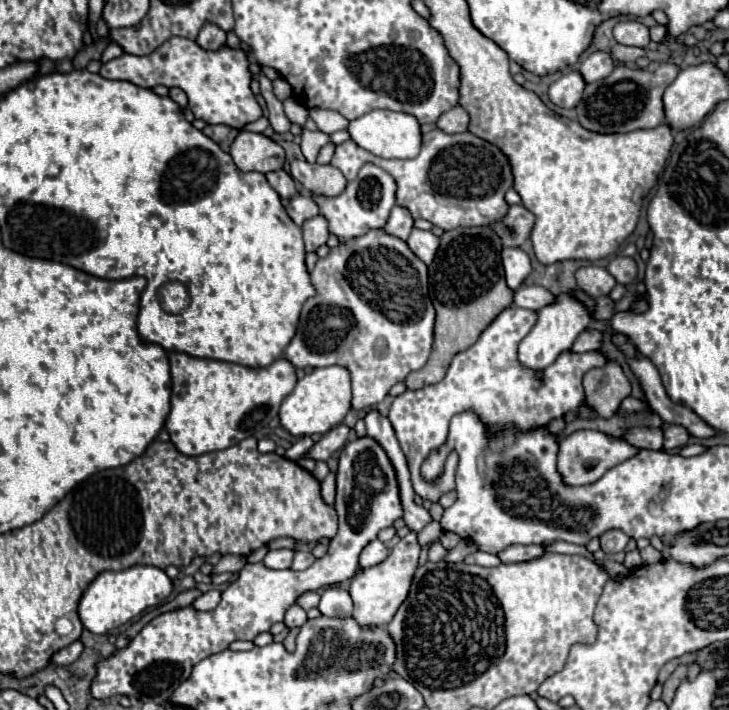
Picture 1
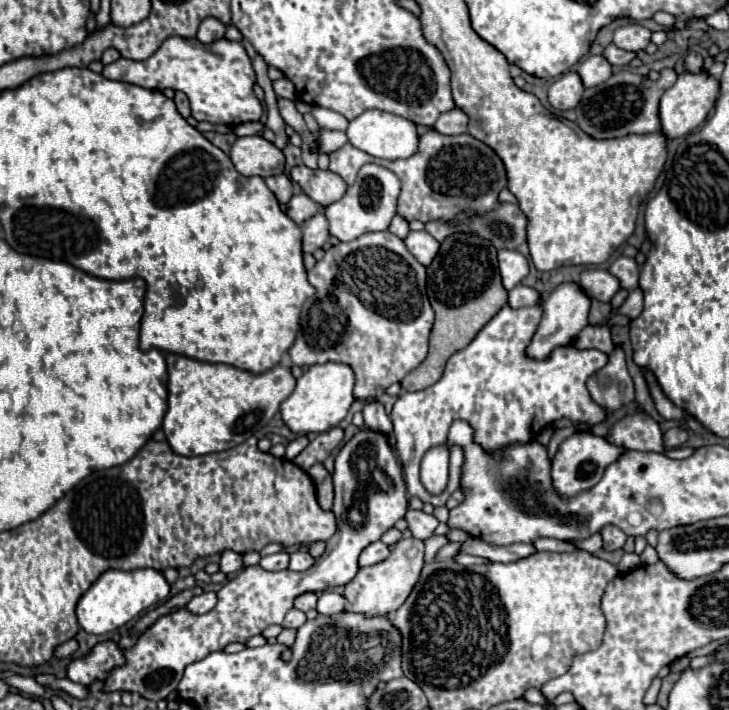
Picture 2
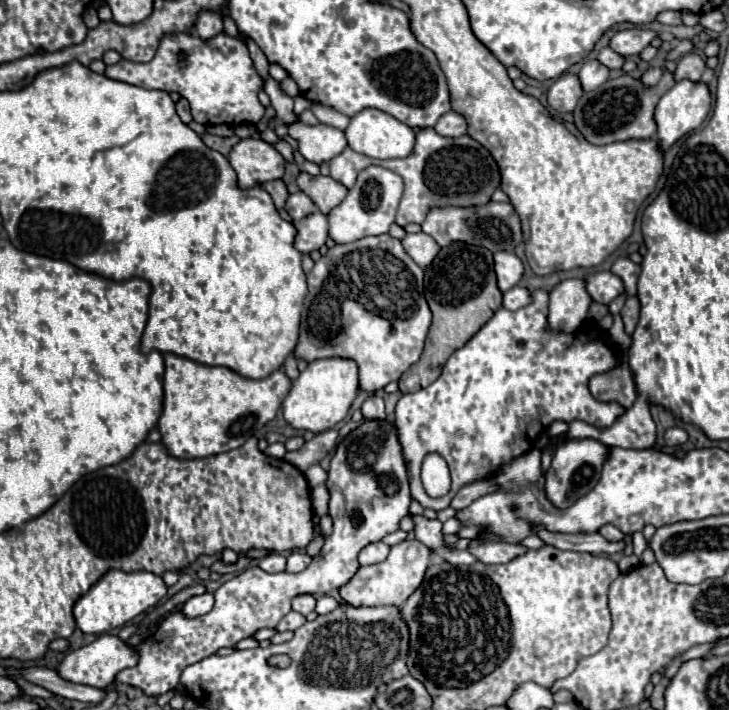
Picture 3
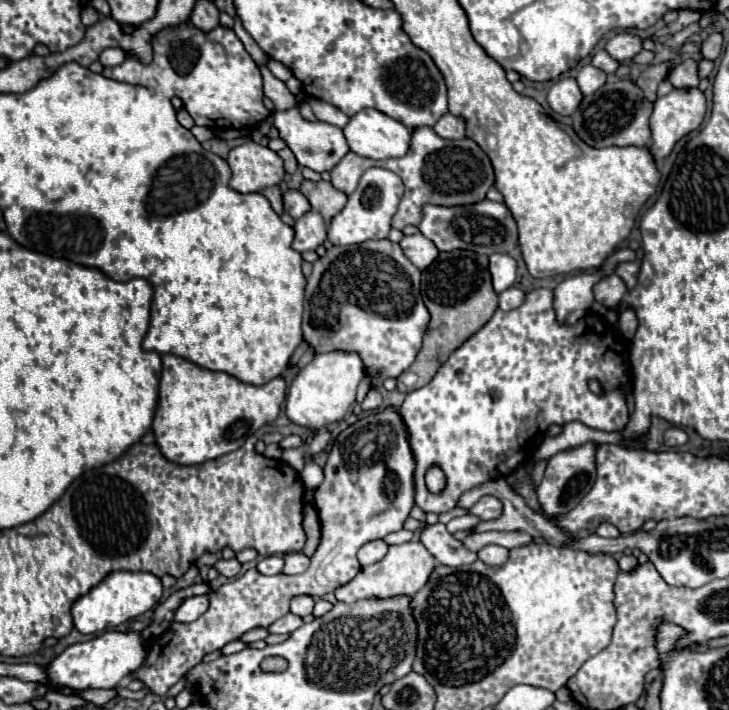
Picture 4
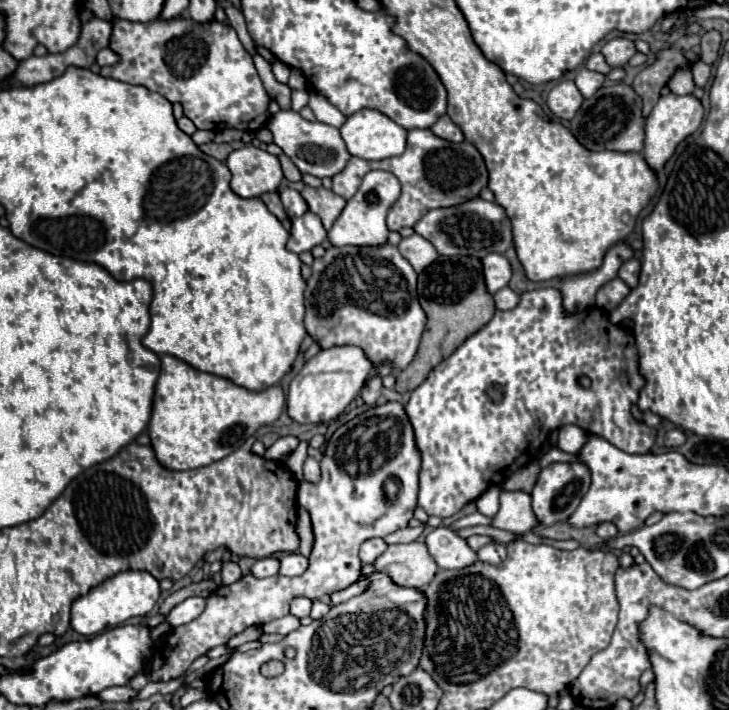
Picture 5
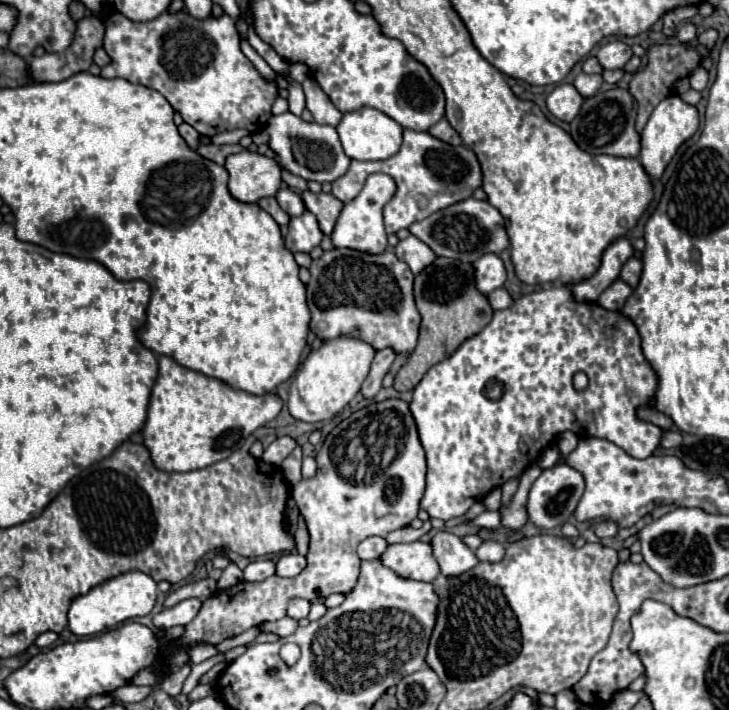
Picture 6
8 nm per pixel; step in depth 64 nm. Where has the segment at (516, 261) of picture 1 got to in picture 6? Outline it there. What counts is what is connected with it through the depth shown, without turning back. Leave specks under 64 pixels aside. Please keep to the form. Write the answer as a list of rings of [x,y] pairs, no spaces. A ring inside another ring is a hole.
[[[484,254],[474,262],[474,268],[476,268],[476,286],[482,294],[490,294],[490,290],[496,290],[506,282],[504,262],[496,254]]]

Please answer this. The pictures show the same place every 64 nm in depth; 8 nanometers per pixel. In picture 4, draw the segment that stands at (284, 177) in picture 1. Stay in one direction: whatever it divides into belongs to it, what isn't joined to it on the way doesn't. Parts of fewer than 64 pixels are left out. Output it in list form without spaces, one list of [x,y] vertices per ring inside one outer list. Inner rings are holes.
[[[270,186],[270,188],[262,190],[262,194],[270,200],[270,204],[272,204],[272,208],[274,208],[276,214],[284,212],[282,210],[282,190],[280,190],[280,186]]]

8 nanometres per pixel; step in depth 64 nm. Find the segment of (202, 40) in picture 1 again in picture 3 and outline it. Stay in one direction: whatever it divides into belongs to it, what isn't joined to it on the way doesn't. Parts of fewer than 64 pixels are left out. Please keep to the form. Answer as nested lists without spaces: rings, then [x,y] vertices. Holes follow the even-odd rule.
[[[200,12],[196,20],[196,32],[202,40],[214,38],[214,34],[220,34],[224,30],[222,26],[222,16],[216,12]]]

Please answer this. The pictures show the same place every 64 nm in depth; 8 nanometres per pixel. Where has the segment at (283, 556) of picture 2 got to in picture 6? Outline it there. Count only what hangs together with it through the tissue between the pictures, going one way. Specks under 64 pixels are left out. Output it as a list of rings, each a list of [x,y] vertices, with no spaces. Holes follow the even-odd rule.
[[[268,558],[264,560],[252,560],[246,570],[244,570],[244,580],[248,582],[260,582],[260,580],[266,580],[270,576],[274,576],[276,572],[276,564]]]

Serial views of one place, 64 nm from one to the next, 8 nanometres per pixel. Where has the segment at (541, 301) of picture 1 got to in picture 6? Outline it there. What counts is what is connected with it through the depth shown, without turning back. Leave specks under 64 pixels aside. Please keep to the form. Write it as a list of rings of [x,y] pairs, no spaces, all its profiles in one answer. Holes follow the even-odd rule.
[[[498,288],[498,290],[494,290],[494,292],[490,292],[488,294],[488,300],[490,300],[490,306],[494,308],[494,310],[502,310],[502,308],[510,308],[512,306],[512,296],[508,294],[508,290],[506,288]]]

